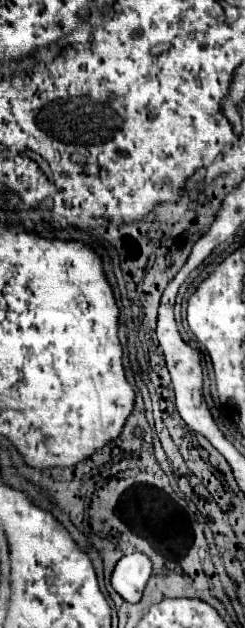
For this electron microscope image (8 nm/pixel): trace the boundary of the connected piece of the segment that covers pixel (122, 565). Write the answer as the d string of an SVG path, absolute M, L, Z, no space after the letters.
M131 552L117 562L111 576L111 584L123 600L139 602L151 572L153 572L151 558L143 552Z

